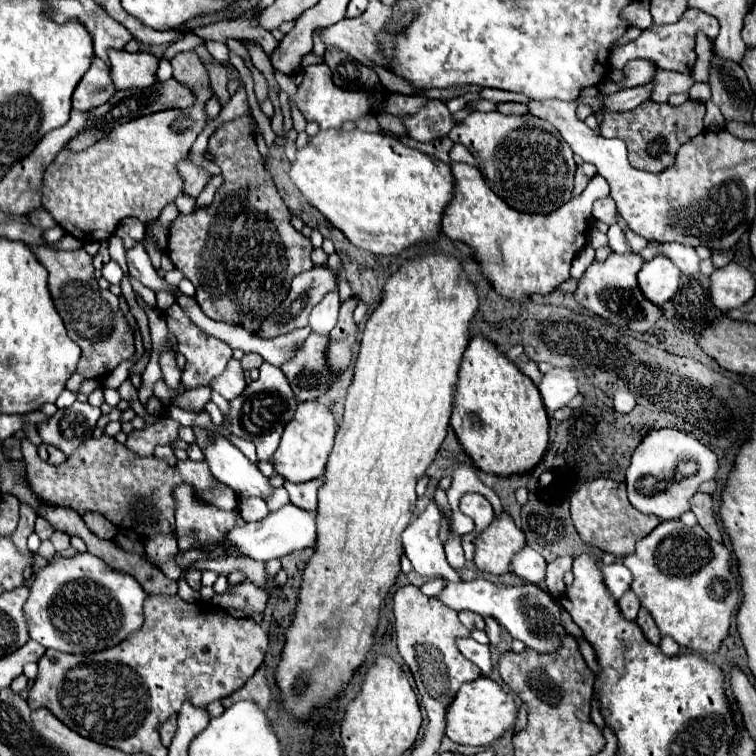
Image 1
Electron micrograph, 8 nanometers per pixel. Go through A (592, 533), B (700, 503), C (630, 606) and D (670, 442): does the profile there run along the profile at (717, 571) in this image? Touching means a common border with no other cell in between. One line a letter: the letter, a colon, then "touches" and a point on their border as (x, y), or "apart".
A: touches (640, 538)
B: touches (707, 533)
C: touches (636, 596)
D: touches (669, 519)

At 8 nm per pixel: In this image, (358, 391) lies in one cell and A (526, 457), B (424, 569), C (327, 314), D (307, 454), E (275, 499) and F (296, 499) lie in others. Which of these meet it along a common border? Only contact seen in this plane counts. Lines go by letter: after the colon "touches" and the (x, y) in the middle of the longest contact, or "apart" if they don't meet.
A: touches (456, 382)
B: touches (401, 535)
C: apart
D: touches (330, 452)
E: apart
F: touches (318, 492)

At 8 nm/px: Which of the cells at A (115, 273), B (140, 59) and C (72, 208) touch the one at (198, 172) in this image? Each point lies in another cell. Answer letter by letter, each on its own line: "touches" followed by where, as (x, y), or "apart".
A: apart
B: apart
C: touches (179, 173)

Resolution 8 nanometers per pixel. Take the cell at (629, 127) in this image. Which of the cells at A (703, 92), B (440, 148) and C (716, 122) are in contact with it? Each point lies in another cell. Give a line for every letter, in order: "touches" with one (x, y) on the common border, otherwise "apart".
A: touches (697, 99)
B: apart
C: touches (704, 115)

